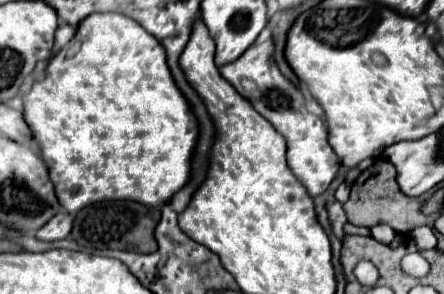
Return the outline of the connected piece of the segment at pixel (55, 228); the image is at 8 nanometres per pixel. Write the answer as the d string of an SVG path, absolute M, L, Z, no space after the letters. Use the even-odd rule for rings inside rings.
M55 214L43 228L37 230L37 238L45 240L45 242L53 242L53 240L63 240L71 234L73 228L73 216L71 214Z

